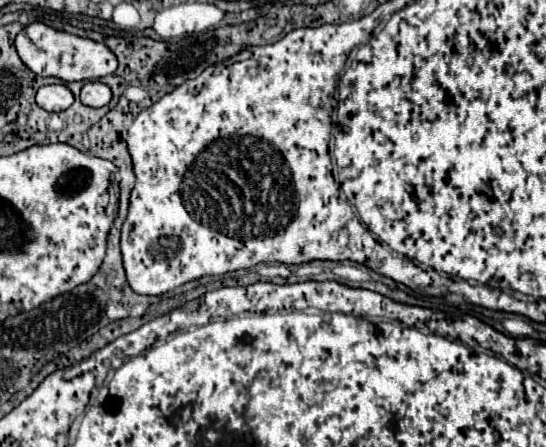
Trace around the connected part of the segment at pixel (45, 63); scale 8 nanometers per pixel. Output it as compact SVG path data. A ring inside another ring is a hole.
M31 23L23 27L15 37L15 49L19 59L39 77L59 77L63 81L85 81L111 75L117 69L117 57L103 45L91 39L83 39L65 31L47 27L45 23Z

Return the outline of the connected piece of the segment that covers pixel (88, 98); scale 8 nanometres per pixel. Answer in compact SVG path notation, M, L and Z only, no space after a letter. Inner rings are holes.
M89 81L81 89L81 103L87 107L103 107L111 101L111 89L105 83Z

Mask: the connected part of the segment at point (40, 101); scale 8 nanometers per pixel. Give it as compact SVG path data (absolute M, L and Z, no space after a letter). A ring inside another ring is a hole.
M45 85L37 91L37 105L45 111L65 111L73 103L73 93L65 85Z

